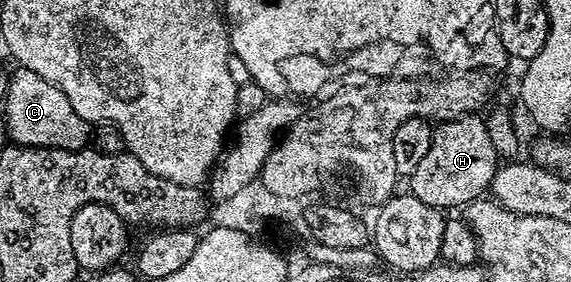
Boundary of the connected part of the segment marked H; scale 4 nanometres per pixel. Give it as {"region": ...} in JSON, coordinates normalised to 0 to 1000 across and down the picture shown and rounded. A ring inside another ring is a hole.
{"region":[[[818,404],[802,411],[795,426],[769,436],[760,454],[760,500],[757,518],[750,518],[750,546],[743,546],[736,589],[715,628],[716,691],[736,702],[750,730],[769,745],[781,738],[814,741],[818,723],[853,691],[858,649],[865,638],[865,621],[872,613],[876,560],[869,546],[869,518],[862,518],[862,489],[855,489],[855,447],[849,422],[837,404]]]}

